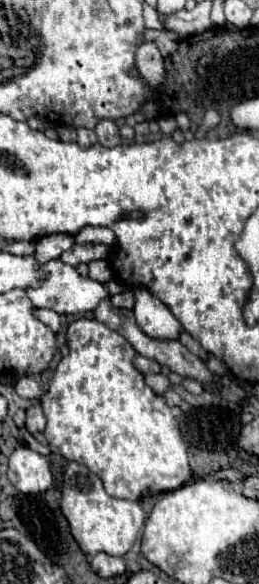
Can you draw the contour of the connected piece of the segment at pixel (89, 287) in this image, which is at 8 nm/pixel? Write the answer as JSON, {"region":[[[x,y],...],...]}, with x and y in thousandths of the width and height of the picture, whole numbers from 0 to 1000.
{"region":[[[228,443],[189,447],[174,454],[158,454],[158,461],[174,461],[174,481],[158,481],[151,491],[112,491],[104,495],[104,509],[120,512],[120,519],[135,526],[181,526],[205,529],[236,539],[313,539],[336,533],[359,533],[375,526],[375,519],[405,509],[429,509],[444,502],[459,502],[475,495],[475,488],[459,488],[452,481],[421,481],[421,485],[375,485],[344,474],[313,474],[274,454],[236,450]]]}

